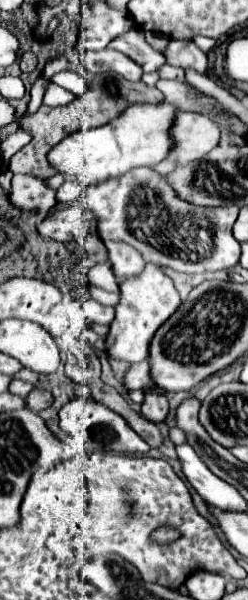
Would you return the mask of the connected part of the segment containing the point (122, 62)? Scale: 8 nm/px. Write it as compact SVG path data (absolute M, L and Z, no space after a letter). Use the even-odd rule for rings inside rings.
M108 47L102 51L86 51L82 63L88 73L114 71L114 73L120 73L128 81L140 81L142 77L142 69L130 57Z

